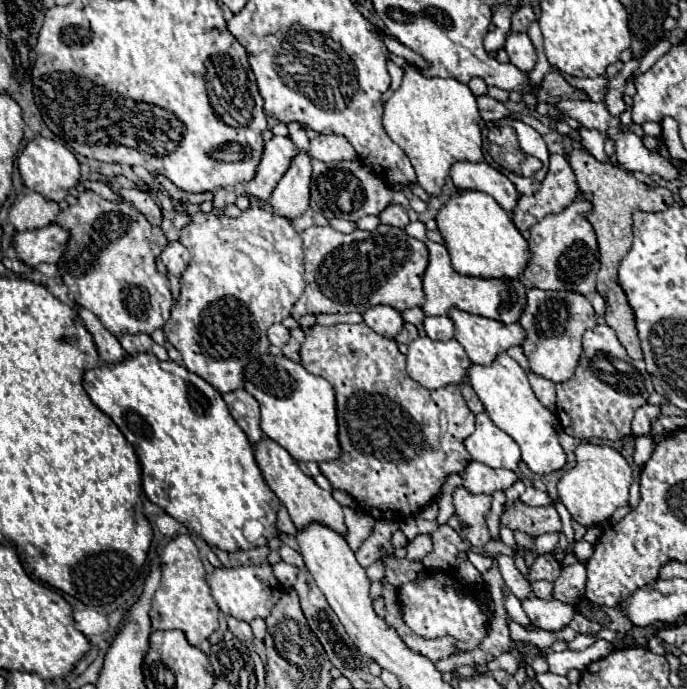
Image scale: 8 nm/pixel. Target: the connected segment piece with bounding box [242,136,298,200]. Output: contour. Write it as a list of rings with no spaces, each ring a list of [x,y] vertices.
[[[274,136],[264,144],[264,154],[258,164],[256,176],[250,182],[244,182],[244,190],[250,196],[256,196],[260,200],[268,200],[272,190],[276,188],[280,176],[288,170],[288,164],[292,162],[292,156],[296,156],[298,148],[290,138]]]

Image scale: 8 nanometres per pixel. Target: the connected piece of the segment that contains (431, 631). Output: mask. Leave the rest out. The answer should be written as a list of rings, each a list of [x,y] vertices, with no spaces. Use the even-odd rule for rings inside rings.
[[[430,572],[422,584],[408,582],[398,590],[398,602],[402,608],[404,622],[422,638],[440,638],[454,636],[458,650],[466,652],[476,648],[488,632],[488,616],[480,612],[480,606],[472,594],[460,594],[460,582],[454,578],[454,572]]]

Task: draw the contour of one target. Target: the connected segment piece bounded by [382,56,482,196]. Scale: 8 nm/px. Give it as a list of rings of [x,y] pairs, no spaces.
[[[390,56],[390,60],[404,70],[404,78],[400,88],[384,106],[384,130],[410,158],[418,176],[418,184],[428,194],[438,196],[454,162],[482,160],[482,132],[476,96],[458,80],[428,78],[400,56]]]

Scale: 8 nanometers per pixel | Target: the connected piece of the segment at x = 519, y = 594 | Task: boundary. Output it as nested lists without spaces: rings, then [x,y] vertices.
[[[498,556],[498,564],[500,564],[500,572],[504,578],[504,584],[508,586],[508,590],[518,598],[518,600],[528,600],[534,598],[534,590],[530,586],[530,582],[522,576],[522,572],[514,566],[514,560],[510,556]]]

